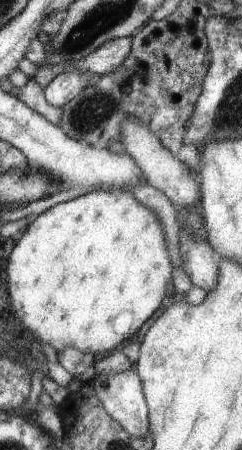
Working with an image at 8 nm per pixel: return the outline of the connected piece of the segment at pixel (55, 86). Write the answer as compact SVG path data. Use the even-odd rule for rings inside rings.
M83 71L61 72L44 88L44 95L51 106L64 107L75 96L87 89L87 74Z

